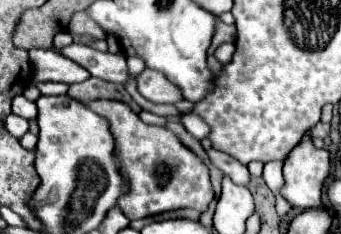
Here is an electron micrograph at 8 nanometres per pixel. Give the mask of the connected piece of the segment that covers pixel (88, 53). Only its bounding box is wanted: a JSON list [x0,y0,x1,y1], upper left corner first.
[58,43,128,85]

